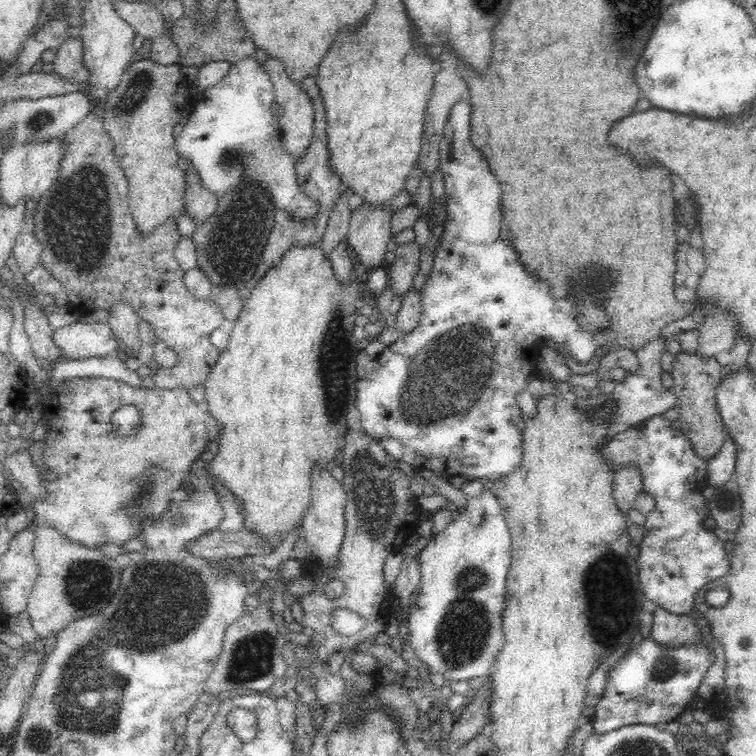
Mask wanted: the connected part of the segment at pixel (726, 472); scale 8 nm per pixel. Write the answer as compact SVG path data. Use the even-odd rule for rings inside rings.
M730 438L724 442L719 454L708 462L709 466L706 469L707 492L714 487L730 482L735 477L736 462L738 462L736 450L738 450L736 443Z

